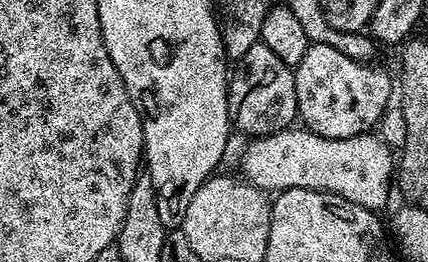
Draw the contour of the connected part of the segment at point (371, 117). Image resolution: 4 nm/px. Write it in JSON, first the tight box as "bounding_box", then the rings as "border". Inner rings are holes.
{"bounding_box":[293,43,395,138],"border":[[[312,43],[307,48],[303,60],[299,60],[299,64],[293,71],[297,113],[304,129],[315,132],[324,138],[350,138],[370,133],[378,125],[385,110],[391,106],[389,97],[392,94],[394,97],[395,94],[394,79],[392,82],[387,71],[376,70],[375,67],[376,65],[373,64],[351,60],[351,56],[347,56],[327,44]]]}

